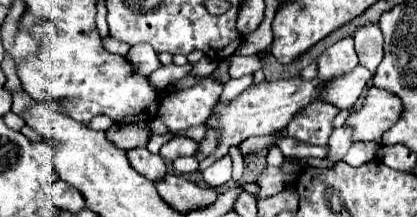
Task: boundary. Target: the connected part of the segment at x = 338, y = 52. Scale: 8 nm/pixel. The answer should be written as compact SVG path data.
M352 36L342 38L334 46L330 46L316 60L316 64L318 64L318 80L322 84L328 84L328 80L334 80L338 76L346 76L348 72L352 72L358 66L358 58L356 58Z

